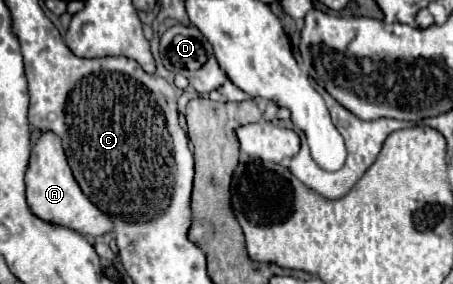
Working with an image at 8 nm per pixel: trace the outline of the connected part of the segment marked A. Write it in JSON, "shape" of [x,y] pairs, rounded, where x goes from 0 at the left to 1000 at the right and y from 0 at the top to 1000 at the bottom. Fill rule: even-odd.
{"shape":[[[115,461],[93,468],[84,504],[66,532],[66,574],[57,595],[57,708],[62,708],[66,743],[84,771],[163,806],[177,827],[216,835],[216,827],[243,820],[252,799],[243,764],[221,750],[203,722],[203,708],[194,708],[194,694],[185,694],[181,665],[168,651],[159,602],[150,595],[141,532],[132,518],[132,482],[124,482],[124,468],[115,468]]]}

